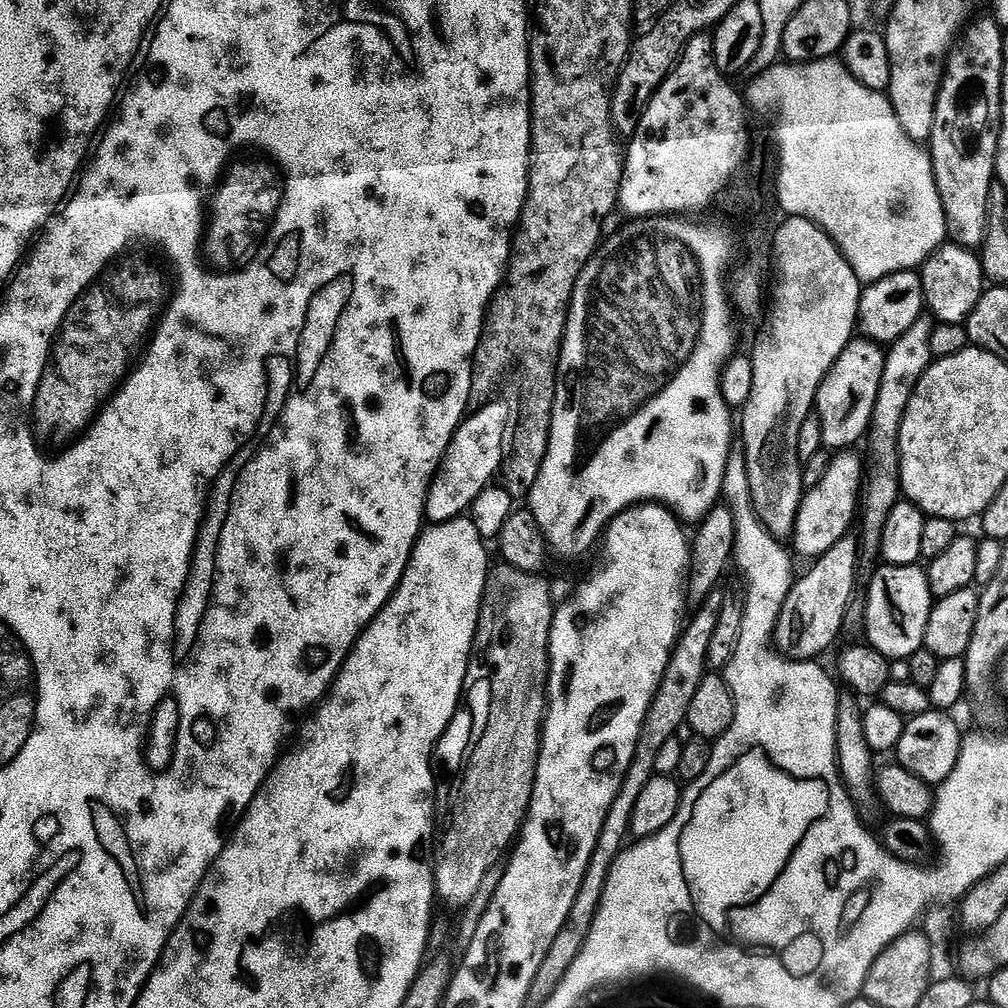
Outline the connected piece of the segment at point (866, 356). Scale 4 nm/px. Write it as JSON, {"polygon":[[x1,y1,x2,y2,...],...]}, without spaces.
{"polygon":[[853,338,826,372,816,389,814,405,814,415,822,426,825,449,852,450,863,436,865,439,869,435,874,406,878,402,878,386,882,386,885,355,885,349,876,341]]}

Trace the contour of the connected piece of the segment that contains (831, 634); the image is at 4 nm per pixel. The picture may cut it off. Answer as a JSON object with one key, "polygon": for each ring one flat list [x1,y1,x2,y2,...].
{"polygon":[[842,539,826,555,819,557,801,580,799,577,793,583,776,624,774,648,779,655,790,660,812,662,839,638,856,584,856,556,858,560,857,541]]}

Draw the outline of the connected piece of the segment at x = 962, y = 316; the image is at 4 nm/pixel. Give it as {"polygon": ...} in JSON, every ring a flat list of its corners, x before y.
{"polygon":[[945,243,919,269,927,311,941,324,964,324,986,290,984,271,975,251]]}

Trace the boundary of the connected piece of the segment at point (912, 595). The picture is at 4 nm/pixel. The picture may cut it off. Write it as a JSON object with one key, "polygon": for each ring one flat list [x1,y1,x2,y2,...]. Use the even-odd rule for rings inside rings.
{"polygon":[[916,564,880,566,868,584,868,609,864,612,864,624,868,627,867,643,887,656,889,661,907,661,908,657,924,647,933,603,928,574,923,567]]}

